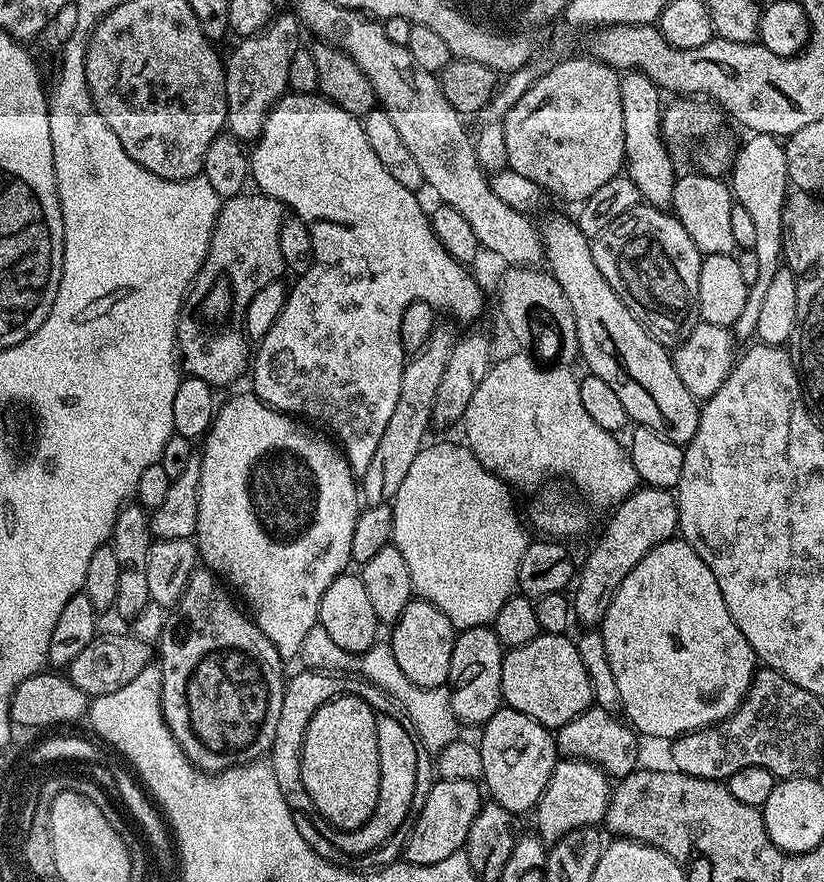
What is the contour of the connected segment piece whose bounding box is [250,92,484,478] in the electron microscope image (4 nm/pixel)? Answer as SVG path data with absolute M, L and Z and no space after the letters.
M297 92L285 94L268 112L262 134L256 139L250 148L250 180L253 185L257 184L259 191L265 196L272 196L285 209L291 210L300 217L302 222L310 230L310 238L314 238L314 266L305 276L295 277L293 288L287 289L284 305L270 330L264 336L259 337L260 349L255 349L254 359L250 364L250 377L252 376L251 391L263 404L277 408L280 412L287 412L293 418L299 418L317 429L323 430L329 437L338 441L344 457L352 468L352 475L362 478L366 469L370 466L370 458L374 458L374 450L382 433L386 431L386 425L390 423L390 413L394 410L394 402L398 391L398 376L396 368L396 356L398 357L398 345L400 342L400 327L402 326L402 314L414 302L426 302L431 308L441 313L449 312L456 320L468 324L476 320L484 312L484 292L480 284L468 273L469 269L455 260L438 242L438 238L432 229L429 213L424 212L420 205L420 196L415 192L406 190L406 186L400 185L390 170L382 166L378 154L370 147L370 138L366 138L366 130L361 117L354 114L346 114L342 106L330 102L326 97L313 94L298 94Z

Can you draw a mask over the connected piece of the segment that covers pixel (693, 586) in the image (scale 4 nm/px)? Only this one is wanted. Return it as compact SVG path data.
M682 538L664 540L654 546L622 578L622 586L618 586L618 594L614 594L610 610L604 615L602 631L606 658L610 658L610 670L614 670L614 679L618 681L618 694L622 694L620 707L627 723L641 737L657 736L671 742L677 736L726 719L738 710L758 671L750 642L746 642L742 630L730 618L730 610L726 610L718 578L710 574L710 566Z

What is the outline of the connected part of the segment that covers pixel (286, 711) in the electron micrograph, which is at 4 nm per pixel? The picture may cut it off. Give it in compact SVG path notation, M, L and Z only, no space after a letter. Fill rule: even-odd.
M299 671L287 677L282 694L282 711L278 717L278 727L274 730L270 763L274 770L274 778L278 782L278 790L282 790L282 798L286 798L286 802L295 813L294 826L298 826L298 834L306 838L306 846L310 846L314 854L333 862L341 859L340 852L345 852L348 856L364 856L367 852L382 847L404 823L405 825L409 823L414 812L414 805L422 796L420 783L424 780L425 753L421 749L420 739L416 737L415 730L399 715L377 715L380 789L378 790L378 802L374 806L374 814L370 814L370 818L361 828L356 828L352 832L334 830L332 825L323 818L317 819L318 822L315 824L304 813L312 808L312 799L306 794L306 786L302 786L300 755L304 745L304 728L310 726L310 718L314 718L314 714L320 707L316 704L316 671ZM412 803L414 803L413 808ZM408 815L410 815L409 820Z

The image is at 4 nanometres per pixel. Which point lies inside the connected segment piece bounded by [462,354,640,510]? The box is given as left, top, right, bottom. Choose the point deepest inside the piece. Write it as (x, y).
(526, 422)

